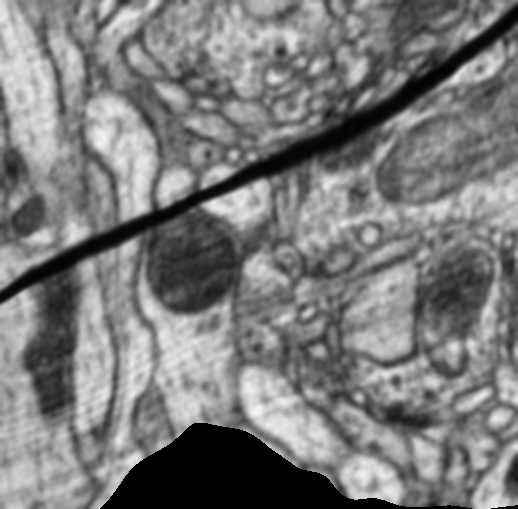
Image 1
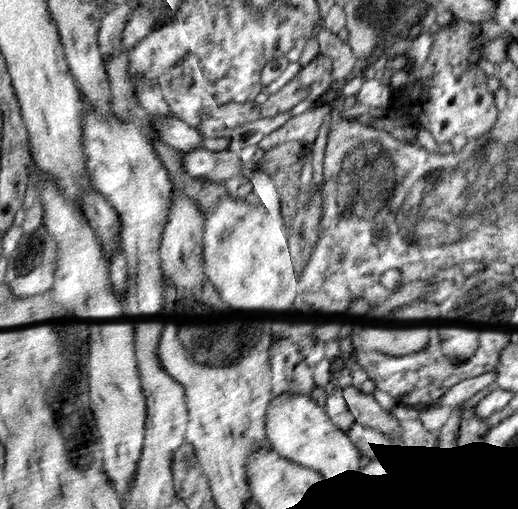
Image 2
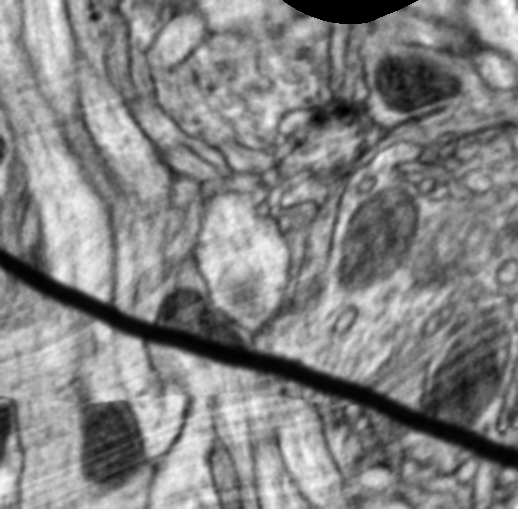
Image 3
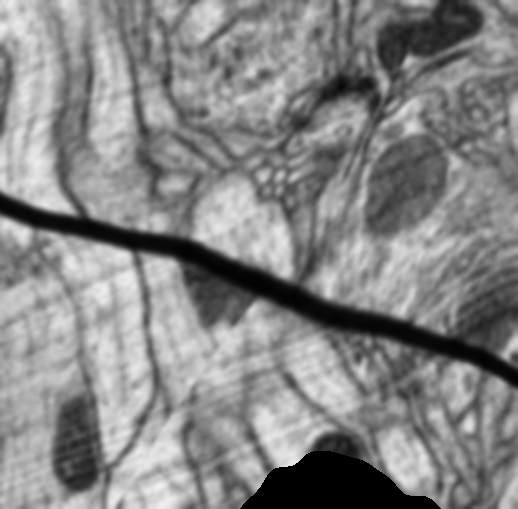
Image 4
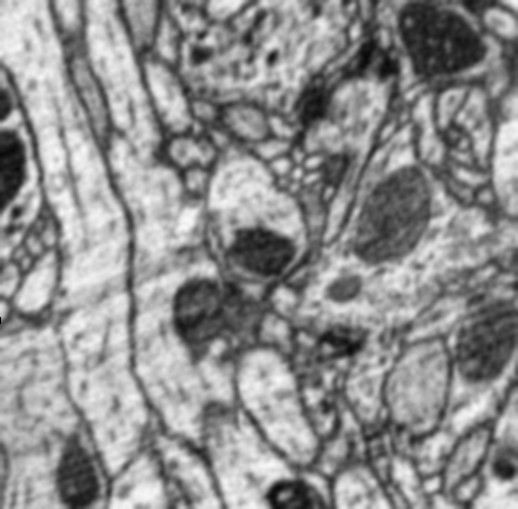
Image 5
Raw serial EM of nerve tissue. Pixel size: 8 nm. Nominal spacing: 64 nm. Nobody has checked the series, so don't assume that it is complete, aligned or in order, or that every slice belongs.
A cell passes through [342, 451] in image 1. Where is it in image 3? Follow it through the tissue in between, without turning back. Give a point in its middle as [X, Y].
[301, 442]

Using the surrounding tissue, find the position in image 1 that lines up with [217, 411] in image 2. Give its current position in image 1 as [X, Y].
[179, 357]

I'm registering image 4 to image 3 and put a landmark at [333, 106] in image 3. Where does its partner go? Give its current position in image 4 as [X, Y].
[340, 85]

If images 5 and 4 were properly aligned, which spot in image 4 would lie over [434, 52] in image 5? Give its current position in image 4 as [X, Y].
[431, 28]

